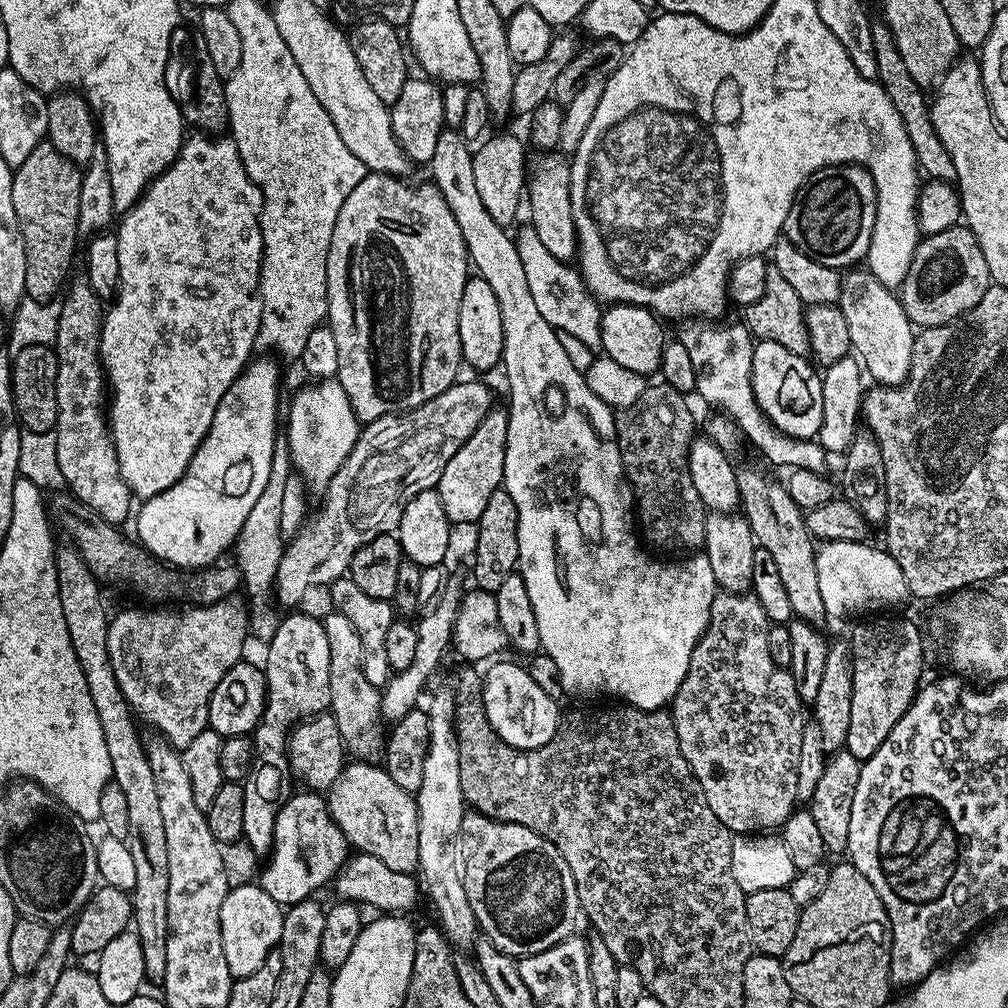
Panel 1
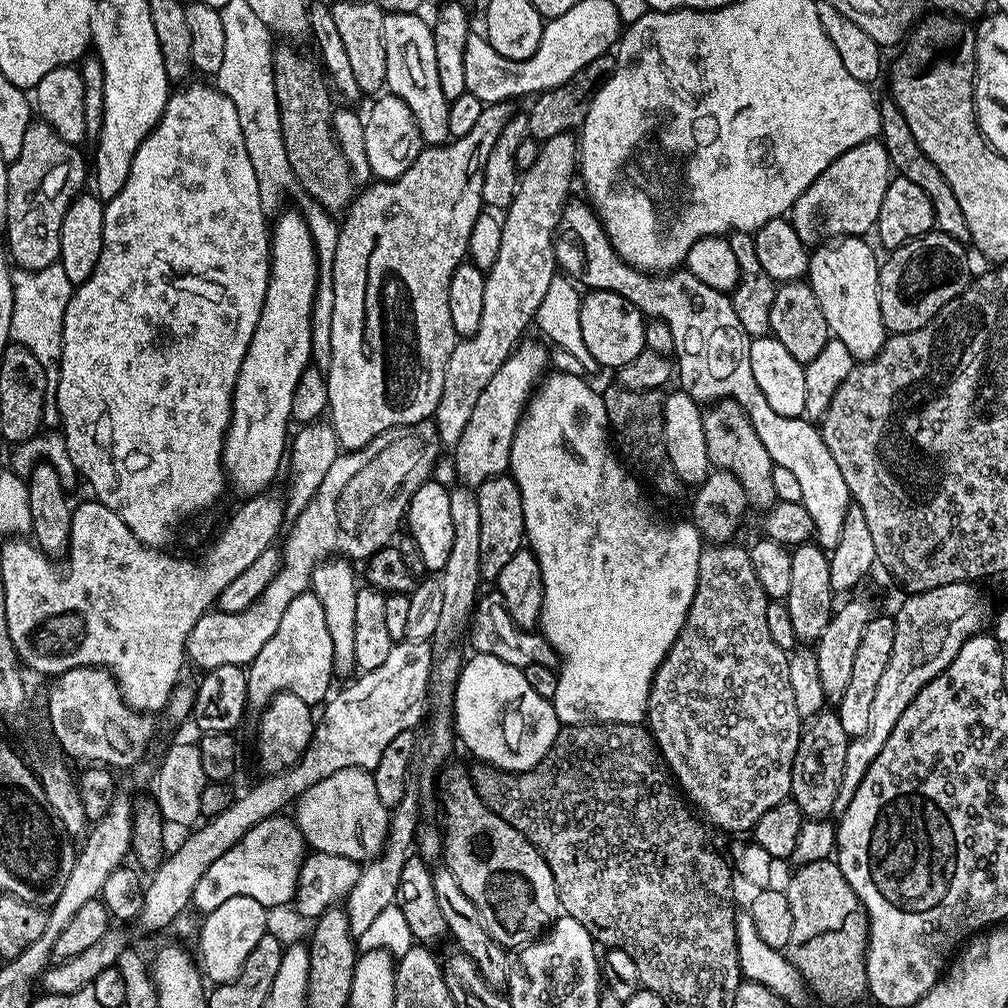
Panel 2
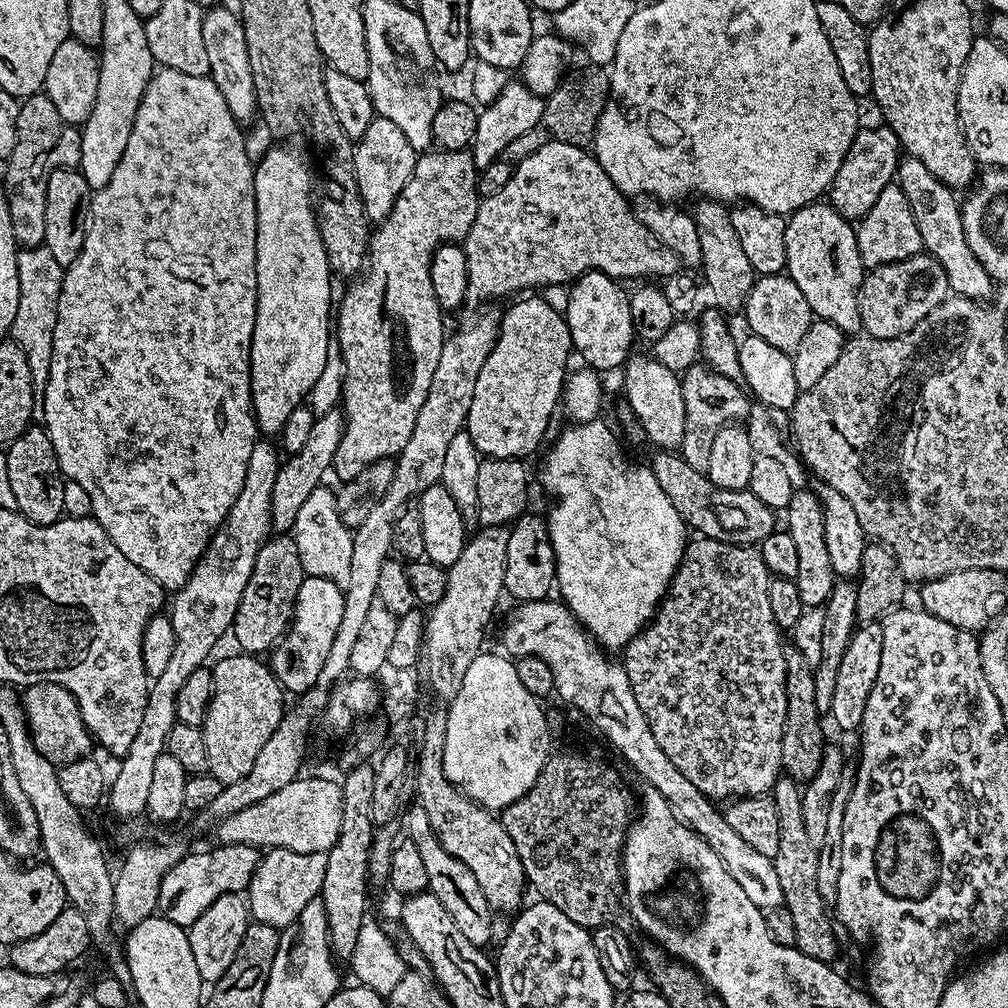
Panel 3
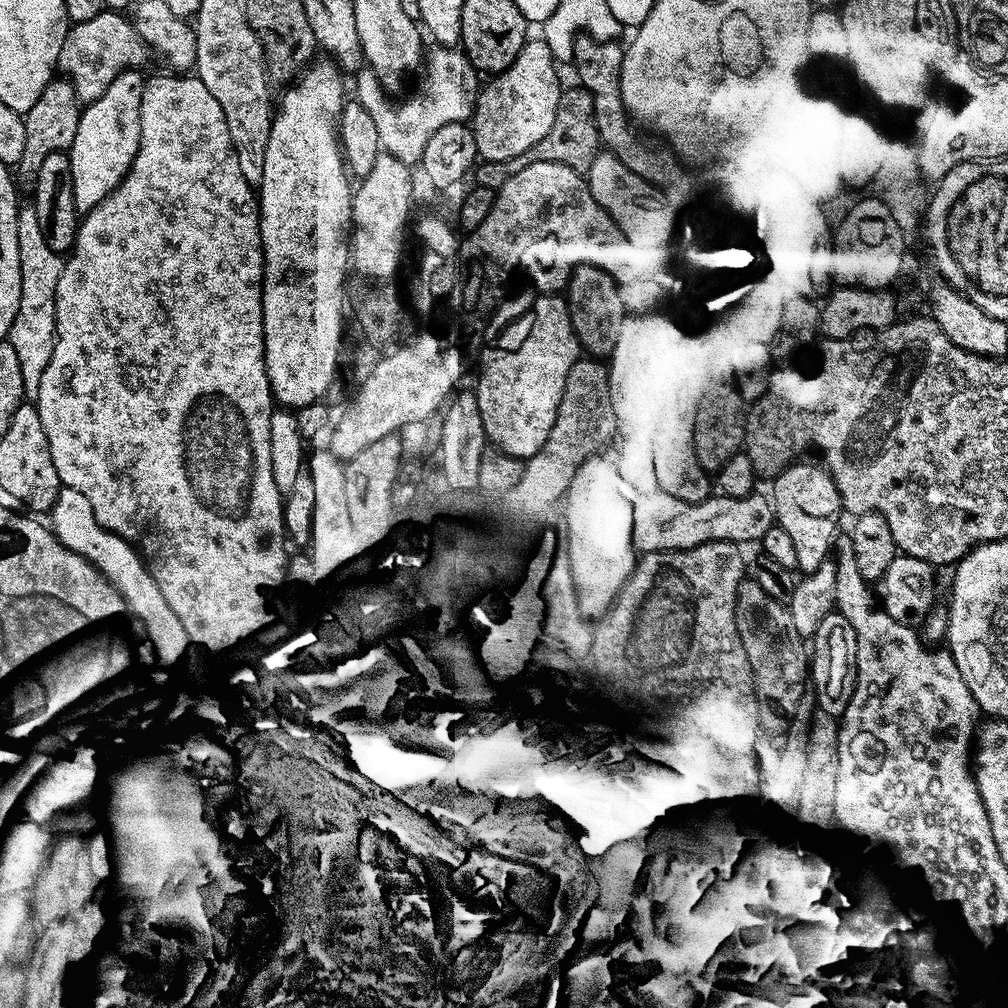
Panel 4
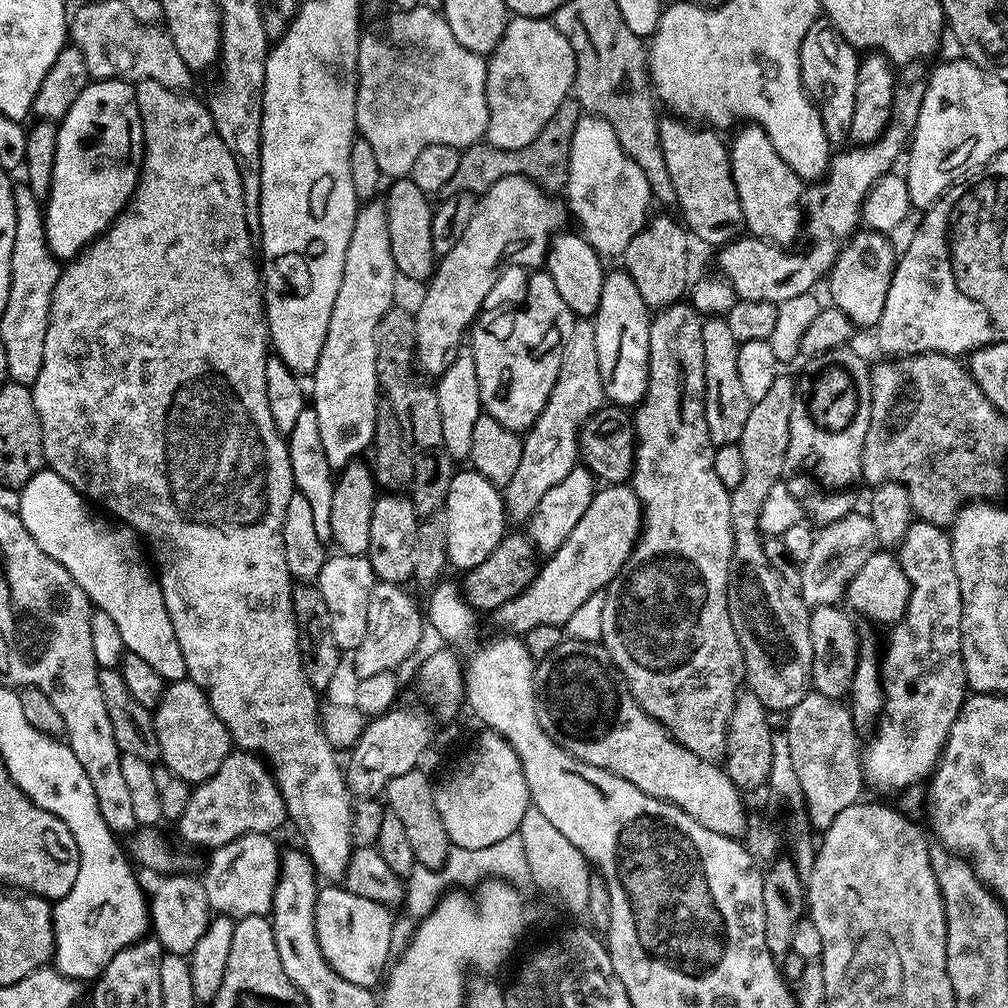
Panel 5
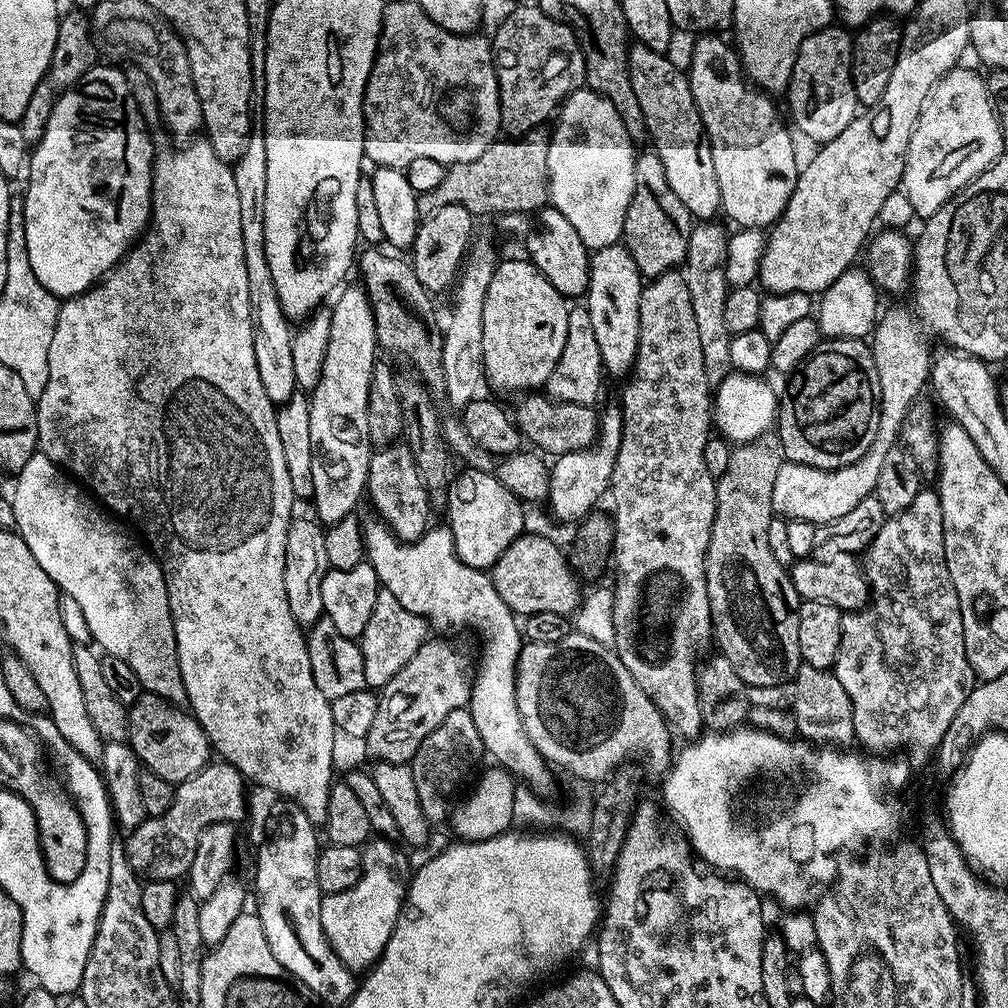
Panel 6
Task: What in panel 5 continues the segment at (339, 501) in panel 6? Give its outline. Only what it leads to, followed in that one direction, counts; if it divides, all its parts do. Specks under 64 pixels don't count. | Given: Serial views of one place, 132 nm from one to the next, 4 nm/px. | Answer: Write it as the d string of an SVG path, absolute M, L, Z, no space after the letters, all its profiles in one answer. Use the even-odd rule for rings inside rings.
M383 199L367 201L357 211L354 230L350 234L350 246L346 246L346 262L342 270L342 286L338 286L338 298L334 298L334 310L330 310L330 326L326 330L326 342L322 342L322 354L318 354L316 368L310 374L310 406L318 414L318 431L322 437L322 450L326 450L326 462L333 470L344 469L364 451L373 447L378 399L376 378L376 331L378 322L394 307L398 273L394 266L394 253L390 251L388 211Z

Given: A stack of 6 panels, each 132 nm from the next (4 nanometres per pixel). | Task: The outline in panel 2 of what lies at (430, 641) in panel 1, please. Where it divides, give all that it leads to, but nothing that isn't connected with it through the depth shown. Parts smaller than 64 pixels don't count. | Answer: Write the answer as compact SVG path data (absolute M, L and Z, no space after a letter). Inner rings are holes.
M393 643L390 655L378 670L360 672L349 688L342 689L336 697L333 695L323 705L324 713L321 716L319 713L312 740L296 767L265 775L265 780L258 781L249 792L241 796L239 793L222 814L205 819L199 827L189 831L180 849L173 856L171 853L151 873L152 881L147 882L144 889L138 924L152 932L170 927L176 916L183 914L184 907L189 907L198 878L210 870L215 860L222 858L222 854L226 854L226 850L237 844L251 828L258 826L258 822L281 815L287 804L288 807L295 805L301 794L322 778L347 768L376 768L389 742L397 734L413 731L420 718L425 717L433 659L431 643Z

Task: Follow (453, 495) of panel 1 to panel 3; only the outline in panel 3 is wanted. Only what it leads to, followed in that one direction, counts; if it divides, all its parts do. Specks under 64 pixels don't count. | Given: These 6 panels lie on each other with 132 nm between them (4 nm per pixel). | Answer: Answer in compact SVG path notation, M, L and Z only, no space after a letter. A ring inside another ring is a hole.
M532 296L529 300L520 300L508 308L508 313L498 320L496 345L486 358L486 366L478 373L478 382L474 386L474 398L470 398L466 431L480 451L481 457L487 458L528 458L539 446L548 432L548 423L552 415L558 412L562 400L568 368L568 352L573 351L570 330L565 313L552 304Z

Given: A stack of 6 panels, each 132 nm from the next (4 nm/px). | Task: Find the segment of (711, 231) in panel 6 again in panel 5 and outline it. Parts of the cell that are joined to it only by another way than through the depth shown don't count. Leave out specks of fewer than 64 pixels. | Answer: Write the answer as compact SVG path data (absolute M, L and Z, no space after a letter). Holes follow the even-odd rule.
M709 315L702 326L702 358L704 359L704 409L706 430L710 430L713 445L739 444L742 430L746 430L746 418L750 418L753 400L746 398L738 374L738 350L740 343L734 338L727 319Z

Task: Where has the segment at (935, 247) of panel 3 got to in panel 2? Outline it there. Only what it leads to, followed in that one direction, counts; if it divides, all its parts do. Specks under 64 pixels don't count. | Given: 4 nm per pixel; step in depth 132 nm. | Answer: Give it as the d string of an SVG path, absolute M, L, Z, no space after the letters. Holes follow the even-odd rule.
M884 98L879 101L880 105L880 135L879 139L883 140L886 146L886 154L890 158L893 169L899 175L910 178L910 182L920 186L930 206L934 210L936 219L935 227L939 231L945 232L950 238L964 242L969 239L966 218L962 214L962 206L958 206L958 198L954 198L954 190L946 178L942 178L942 170L922 154L918 142L914 142L914 134L910 131L910 125L907 124L906 118L902 118L902 110L896 107L896 103L890 98Z

